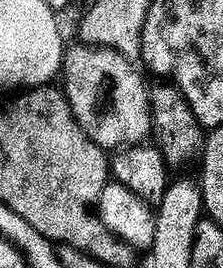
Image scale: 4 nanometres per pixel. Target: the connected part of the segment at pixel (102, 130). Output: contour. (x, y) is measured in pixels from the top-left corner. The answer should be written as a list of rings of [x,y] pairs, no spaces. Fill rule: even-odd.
[[[74,44],[63,53],[63,92],[79,127],[106,151],[142,144],[153,132],[149,90],[147,81],[141,78],[142,70],[133,66],[128,56],[107,46]]]

